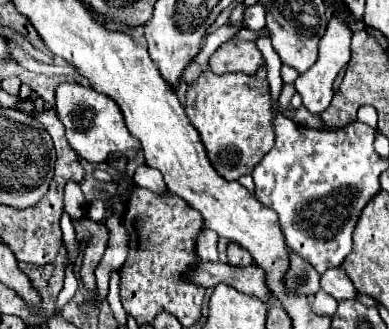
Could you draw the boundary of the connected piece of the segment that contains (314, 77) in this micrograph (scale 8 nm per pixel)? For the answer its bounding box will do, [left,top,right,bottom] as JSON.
[294,16,352,114]

